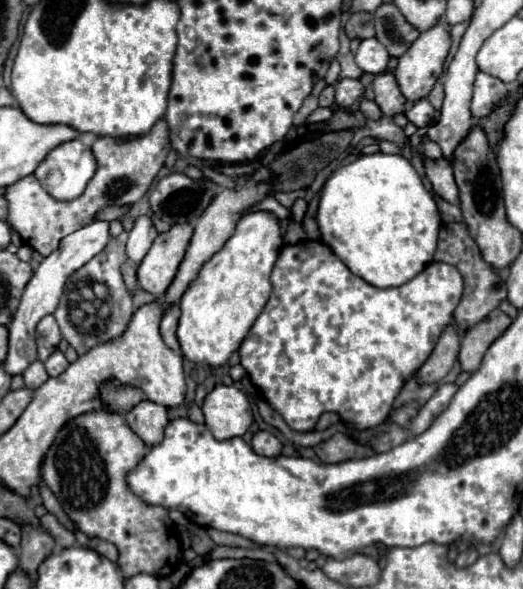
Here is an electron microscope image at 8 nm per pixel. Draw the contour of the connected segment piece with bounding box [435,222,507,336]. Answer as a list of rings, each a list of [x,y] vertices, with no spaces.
[[[455,222],[453,224],[443,224],[443,228],[439,232],[439,246],[437,246],[437,252],[435,252],[435,260],[453,264],[461,272],[461,276],[465,278],[463,298],[461,298],[461,302],[455,308],[455,314],[453,314],[457,332],[459,332],[459,336],[463,336],[469,326],[477,326],[507,296],[505,282],[499,278],[499,274],[487,262],[483,262],[481,252],[477,248],[477,244],[471,240],[465,224],[455,224]]]

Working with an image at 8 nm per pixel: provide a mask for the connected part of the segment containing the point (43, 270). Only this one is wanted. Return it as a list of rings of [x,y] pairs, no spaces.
[[[95,220],[93,224],[65,236],[61,240],[59,248],[55,252],[51,252],[47,258],[43,258],[41,266],[35,270],[35,276],[25,286],[17,314],[13,316],[13,322],[9,324],[9,354],[7,354],[7,360],[3,362],[3,366],[11,376],[21,374],[31,362],[37,360],[37,348],[35,348],[35,326],[37,326],[37,322],[43,316],[55,312],[55,308],[59,306],[59,298],[63,294],[63,286],[65,286],[67,278],[75,270],[85,266],[93,256],[97,256],[107,246],[107,242],[109,242],[109,222]]]

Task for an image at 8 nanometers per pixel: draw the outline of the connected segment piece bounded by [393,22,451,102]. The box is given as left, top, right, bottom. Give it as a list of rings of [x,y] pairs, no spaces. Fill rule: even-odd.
[[[437,24],[435,28],[423,32],[413,44],[411,48],[399,58],[399,64],[395,68],[395,78],[397,78],[397,84],[403,92],[403,96],[411,102],[417,102],[421,100],[423,96],[427,96],[433,88],[433,84],[437,82],[441,70],[443,70],[443,62],[445,62],[445,56],[447,56],[447,48],[449,48],[449,40],[447,40],[447,24]]]

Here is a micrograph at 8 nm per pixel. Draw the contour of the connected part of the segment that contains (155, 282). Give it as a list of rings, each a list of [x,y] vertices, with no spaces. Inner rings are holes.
[[[175,224],[169,232],[155,238],[151,250],[137,268],[137,278],[143,290],[163,296],[177,276],[179,264],[185,258],[193,236],[191,224]]]

